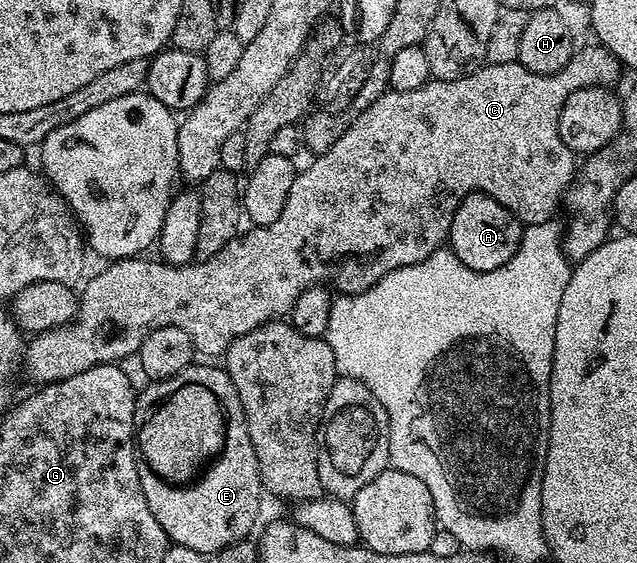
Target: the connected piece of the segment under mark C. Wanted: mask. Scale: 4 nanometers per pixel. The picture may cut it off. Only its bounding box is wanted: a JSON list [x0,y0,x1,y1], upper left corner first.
[25,46,621,385]

